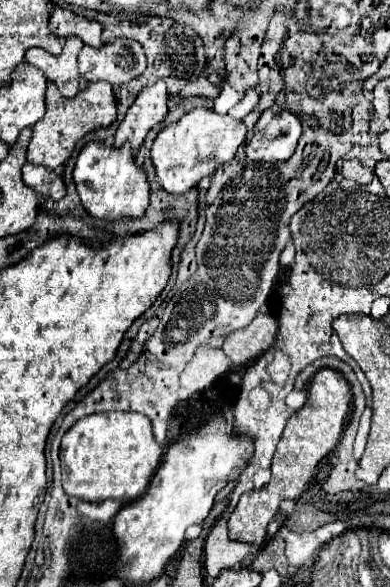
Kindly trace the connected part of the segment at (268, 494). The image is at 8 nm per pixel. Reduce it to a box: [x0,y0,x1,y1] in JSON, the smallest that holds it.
[228,369,352,545]

